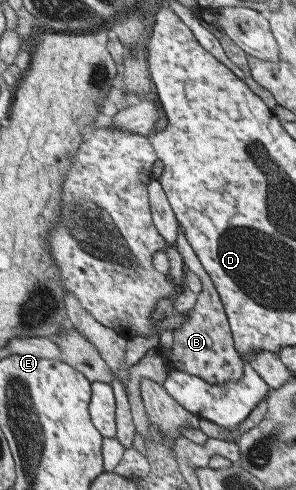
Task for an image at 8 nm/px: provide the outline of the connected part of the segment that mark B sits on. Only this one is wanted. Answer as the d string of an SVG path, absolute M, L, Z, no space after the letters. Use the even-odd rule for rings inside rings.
M179 229L179 238L174 247L183 255L185 269L192 271L200 279L202 290L197 293L197 298L192 310L184 313L185 322L181 327L174 329L175 345L172 349L161 349L162 355L169 363L169 369L180 370L190 375L199 377L206 383L226 383L238 381L243 377L244 363L236 351L230 325L227 322L223 304L215 290L210 276L203 270L199 259L195 256L191 244L184 237L184 230Z

